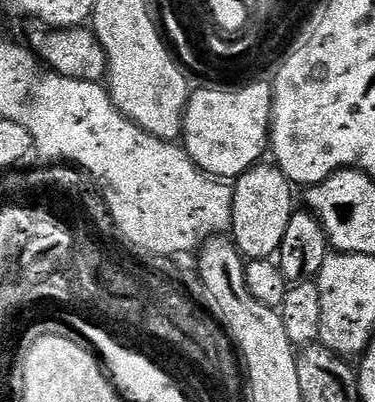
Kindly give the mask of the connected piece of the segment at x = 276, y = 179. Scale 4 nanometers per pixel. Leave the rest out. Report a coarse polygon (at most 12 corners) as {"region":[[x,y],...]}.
{"region":[[274,164],[233,182],[230,233],[244,259],[278,255],[293,183]]}

